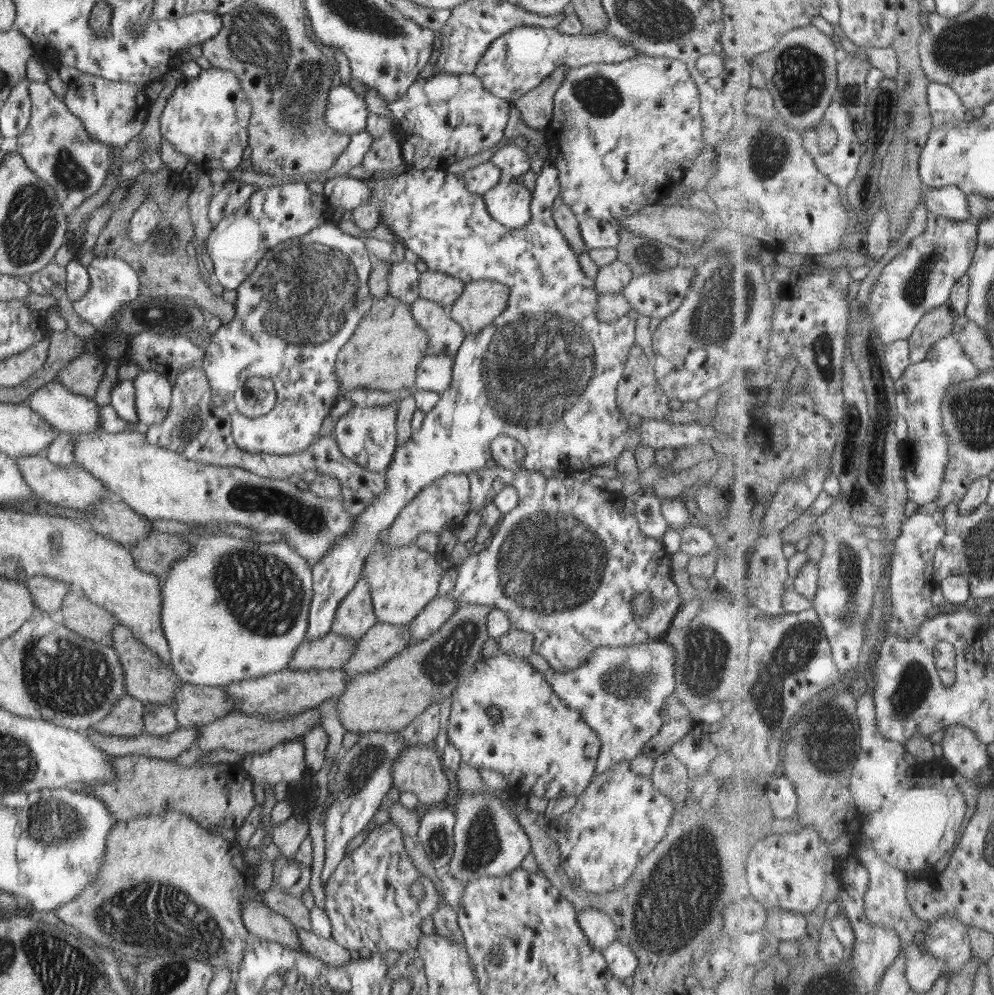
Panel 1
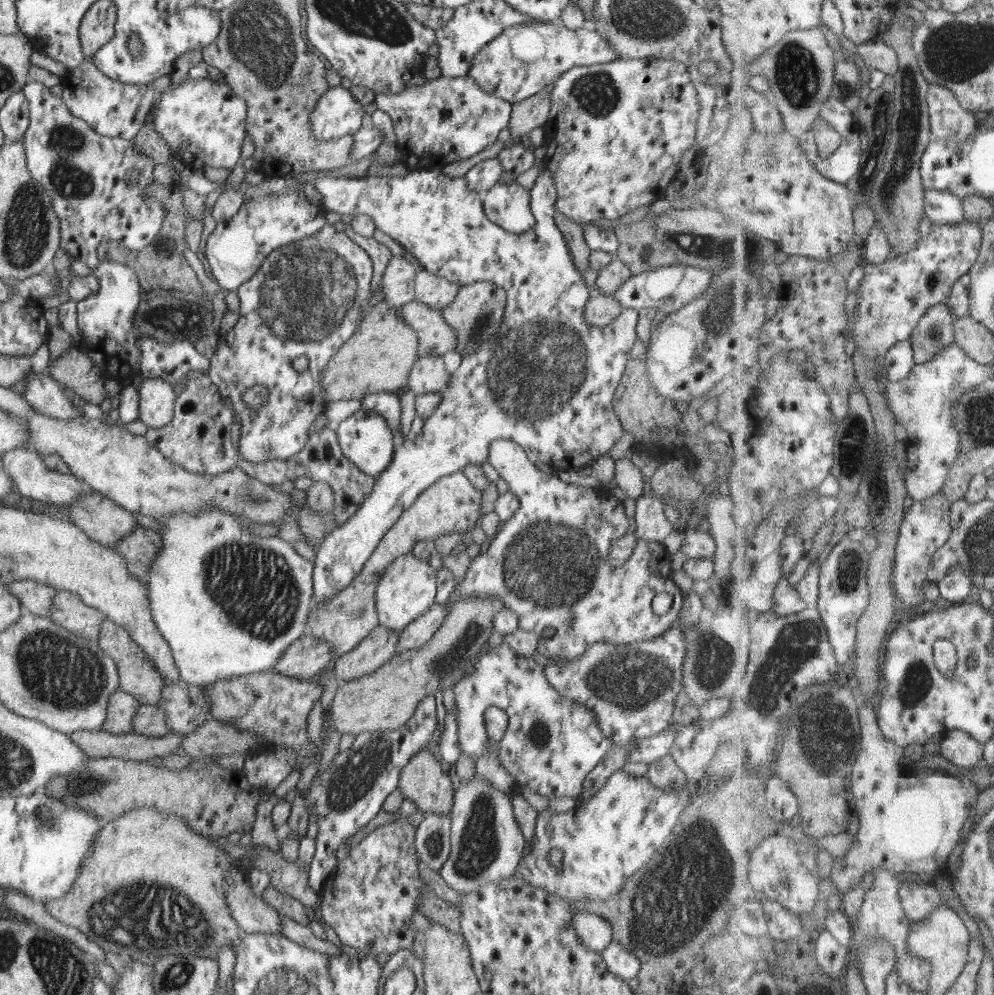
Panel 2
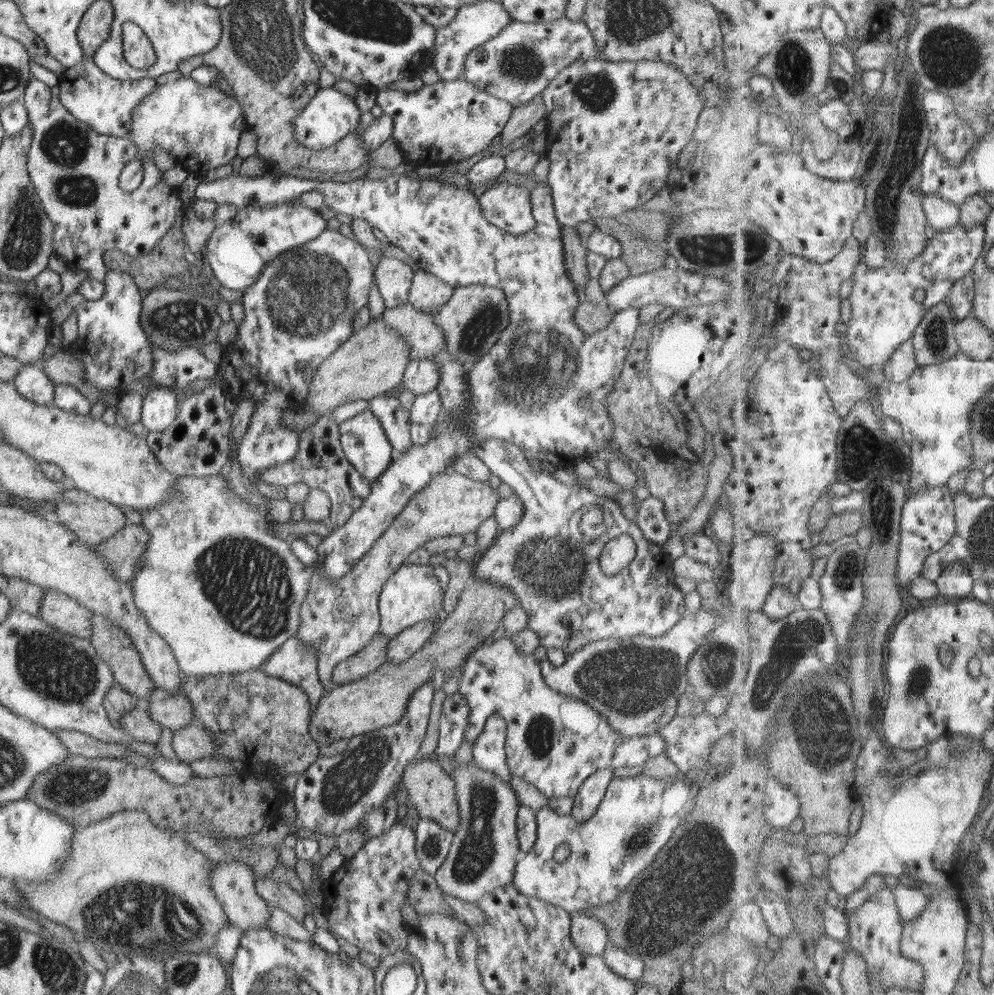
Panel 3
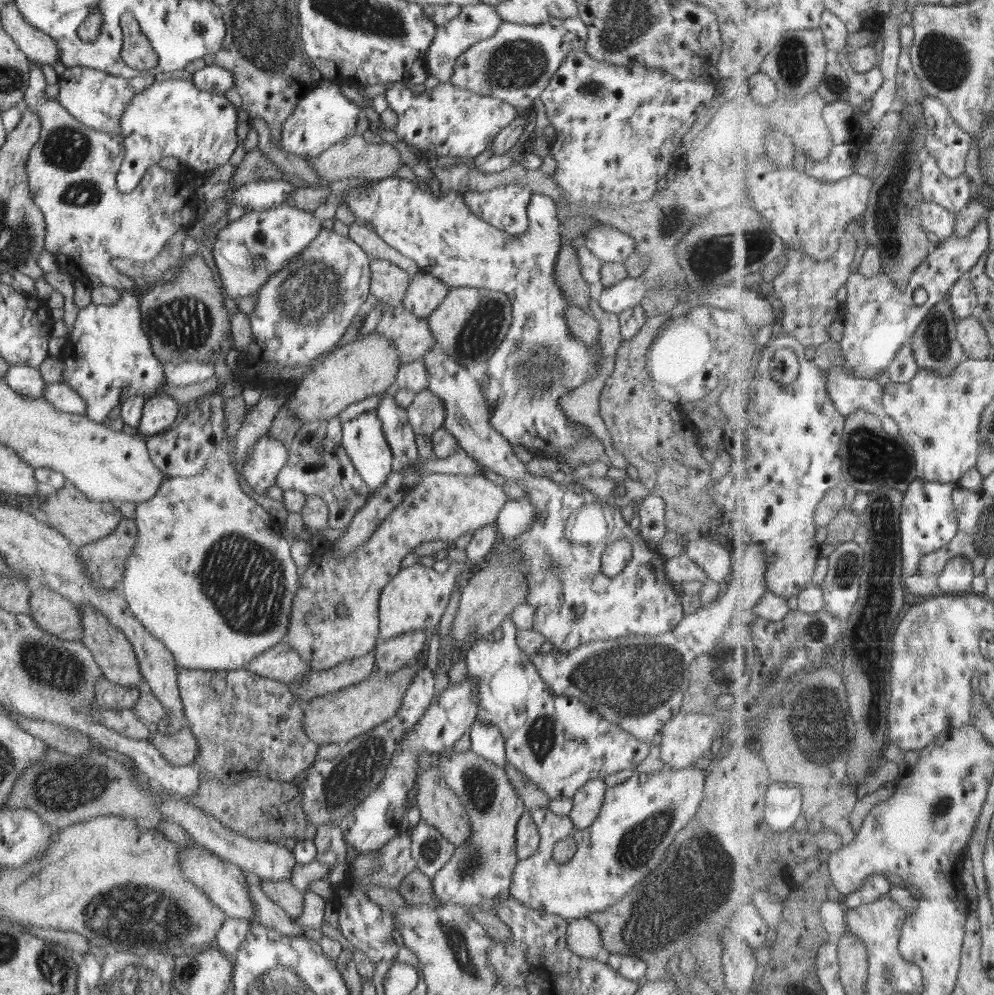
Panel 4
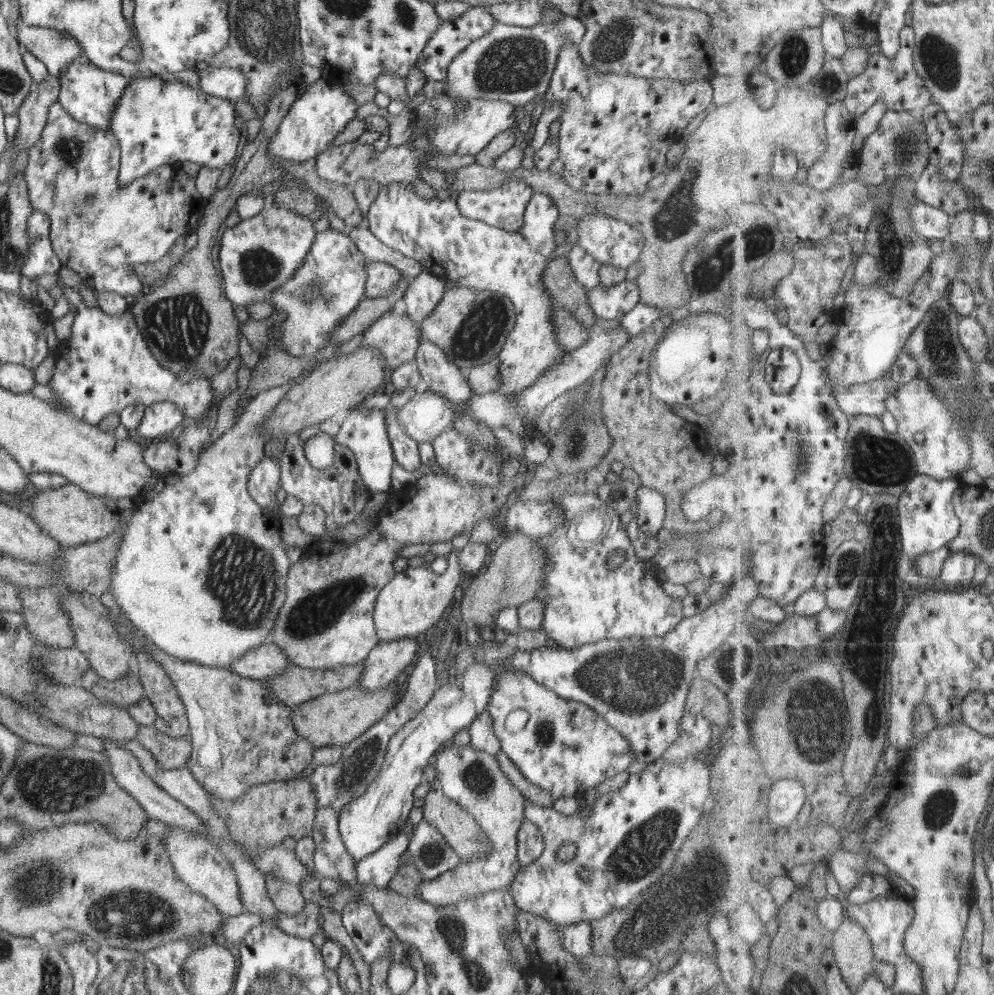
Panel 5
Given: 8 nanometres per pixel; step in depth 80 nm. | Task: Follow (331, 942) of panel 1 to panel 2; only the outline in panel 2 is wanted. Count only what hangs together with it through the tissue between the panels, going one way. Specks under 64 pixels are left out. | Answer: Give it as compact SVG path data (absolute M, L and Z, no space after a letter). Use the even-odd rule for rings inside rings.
M281 915L281 934L306 948L327 953L328 956L342 956L336 945L318 938L308 925L300 924L294 919Z

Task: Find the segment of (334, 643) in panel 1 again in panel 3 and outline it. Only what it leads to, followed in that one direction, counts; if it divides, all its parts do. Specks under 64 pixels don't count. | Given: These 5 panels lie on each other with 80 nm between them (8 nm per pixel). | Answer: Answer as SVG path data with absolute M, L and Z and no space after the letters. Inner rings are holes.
M294 636L274 650L265 661L259 670L300 687L308 695L313 711L319 698L324 695L324 690L317 683L318 661L315 652Z

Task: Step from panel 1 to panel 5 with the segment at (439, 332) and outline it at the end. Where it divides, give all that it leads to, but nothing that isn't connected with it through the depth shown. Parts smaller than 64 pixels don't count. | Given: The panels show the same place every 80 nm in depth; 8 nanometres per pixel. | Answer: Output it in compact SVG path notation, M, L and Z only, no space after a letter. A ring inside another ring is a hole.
M386 313L377 318L362 338L363 348L377 348L385 368L395 369L414 360L422 337L422 326L407 314Z

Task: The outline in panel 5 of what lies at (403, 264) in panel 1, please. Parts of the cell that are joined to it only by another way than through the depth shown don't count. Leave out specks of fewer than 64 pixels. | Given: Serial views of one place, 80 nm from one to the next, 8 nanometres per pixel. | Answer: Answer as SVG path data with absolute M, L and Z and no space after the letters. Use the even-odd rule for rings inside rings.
M368 262L366 274L366 298L381 300L395 290L402 272L391 264Z

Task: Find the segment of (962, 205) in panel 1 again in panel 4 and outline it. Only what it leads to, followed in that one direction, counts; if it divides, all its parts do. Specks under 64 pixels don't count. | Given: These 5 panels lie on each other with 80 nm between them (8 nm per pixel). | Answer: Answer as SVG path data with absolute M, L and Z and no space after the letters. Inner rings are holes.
M926 202L920 210L922 210L923 225L928 232L934 232L942 240L955 236L959 213L936 202Z

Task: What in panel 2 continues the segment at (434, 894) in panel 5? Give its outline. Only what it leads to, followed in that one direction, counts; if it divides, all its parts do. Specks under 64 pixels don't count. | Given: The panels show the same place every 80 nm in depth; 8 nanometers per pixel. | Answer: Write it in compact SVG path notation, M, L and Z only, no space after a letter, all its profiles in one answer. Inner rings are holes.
M476 774L455 790L451 822L451 851L438 871L442 880L461 896L489 882L510 878L517 872L525 838L516 821L510 791L498 790Z

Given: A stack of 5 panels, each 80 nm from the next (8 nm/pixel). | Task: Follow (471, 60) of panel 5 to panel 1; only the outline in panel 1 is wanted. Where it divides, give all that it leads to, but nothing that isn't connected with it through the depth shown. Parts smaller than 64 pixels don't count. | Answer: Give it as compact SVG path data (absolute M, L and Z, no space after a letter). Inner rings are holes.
M524 25L509 30L492 41L492 45L479 60L474 74L488 93L508 102L516 102L532 89L540 87L540 83L562 65L575 69L593 63L616 64L640 55L642 53L638 53L630 44L604 32L567 35L562 34L557 27Z

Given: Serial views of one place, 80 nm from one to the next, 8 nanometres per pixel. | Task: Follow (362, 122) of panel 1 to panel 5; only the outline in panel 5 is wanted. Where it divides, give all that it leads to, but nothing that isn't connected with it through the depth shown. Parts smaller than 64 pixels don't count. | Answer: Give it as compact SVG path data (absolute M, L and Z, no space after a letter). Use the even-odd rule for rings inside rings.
M325 77L318 80L304 96L297 99L290 107L290 112L281 119L275 136L267 146L271 160L283 158L302 162L317 157L330 148L330 143L344 132L344 128L355 118L358 109L356 102L332 81Z

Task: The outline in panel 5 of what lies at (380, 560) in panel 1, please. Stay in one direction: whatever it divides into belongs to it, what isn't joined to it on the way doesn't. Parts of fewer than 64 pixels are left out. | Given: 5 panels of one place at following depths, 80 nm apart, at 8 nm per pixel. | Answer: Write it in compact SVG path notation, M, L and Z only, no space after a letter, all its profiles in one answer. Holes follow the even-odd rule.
M453 549L447 562L448 569L442 574L434 573L430 568L406 568L396 573L394 578L380 590L374 610L374 626L380 641L392 641L399 638L415 638L426 633L428 628L438 626L444 610L452 601L456 585L459 584L462 569L458 565L457 549Z

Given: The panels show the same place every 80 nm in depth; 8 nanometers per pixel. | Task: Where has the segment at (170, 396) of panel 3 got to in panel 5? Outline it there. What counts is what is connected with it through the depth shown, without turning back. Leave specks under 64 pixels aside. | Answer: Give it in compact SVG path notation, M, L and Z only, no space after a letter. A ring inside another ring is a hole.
M162 401L145 407L137 433L146 438L169 436L180 427L184 414L173 402Z

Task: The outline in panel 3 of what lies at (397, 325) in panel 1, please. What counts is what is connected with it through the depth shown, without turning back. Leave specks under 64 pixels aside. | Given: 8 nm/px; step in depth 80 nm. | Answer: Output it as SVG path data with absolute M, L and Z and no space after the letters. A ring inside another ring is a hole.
M383 317L370 320L366 328L354 332L349 341L344 342L337 348L313 374L308 385L307 400L305 406L309 410L320 414L322 417L330 415L337 406L342 406L346 402L354 400L370 400L378 395L389 394L392 388L396 388L403 382L403 374L407 364L413 359L409 354L409 344L396 333L394 326L388 326L383 321Z

